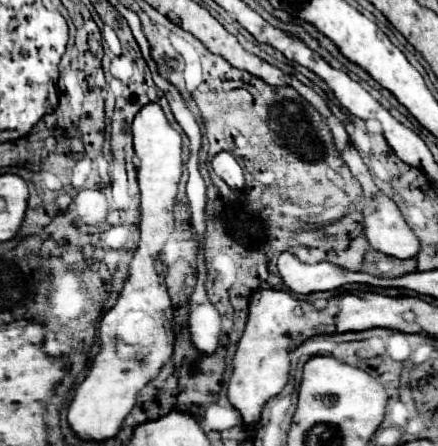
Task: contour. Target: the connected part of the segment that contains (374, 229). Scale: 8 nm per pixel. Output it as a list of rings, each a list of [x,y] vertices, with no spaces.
[[[291,78],[289,84],[291,84],[305,100],[309,100],[309,102],[315,106],[315,110],[327,120],[327,126],[329,126],[331,132],[333,132],[333,140],[335,140],[335,146],[337,146],[341,158],[347,162],[351,174],[353,174],[353,176],[359,180],[359,184],[363,186],[363,192],[365,192],[363,226],[365,226],[365,238],[369,240],[369,244],[371,244],[375,250],[379,250],[379,252],[383,252],[383,254],[389,254],[389,256],[395,256],[395,258],[413,258],[413,256],[419,252],[419,240],[417,240],[417,236],[413,234],[413,230],[411,230],[411,228],[407,226],[407,222],[403,220],[403,216],[401,216],[397,204],[395,204],[391,198],[387,198],[387,196],[375,186],[375,182],[373,182],[373,178],[371,178],[371,174],[369,174],[369,170],[367,170],[363,158],[361,158],[359,152],[349,144],[349,134],[345,132],[345,126],[333,116],[333,112],[327,108],[327,104],[323,102],[323,98],[321,98],[313,88],[305,86],[305,84],[299,82],[297,78]]]

